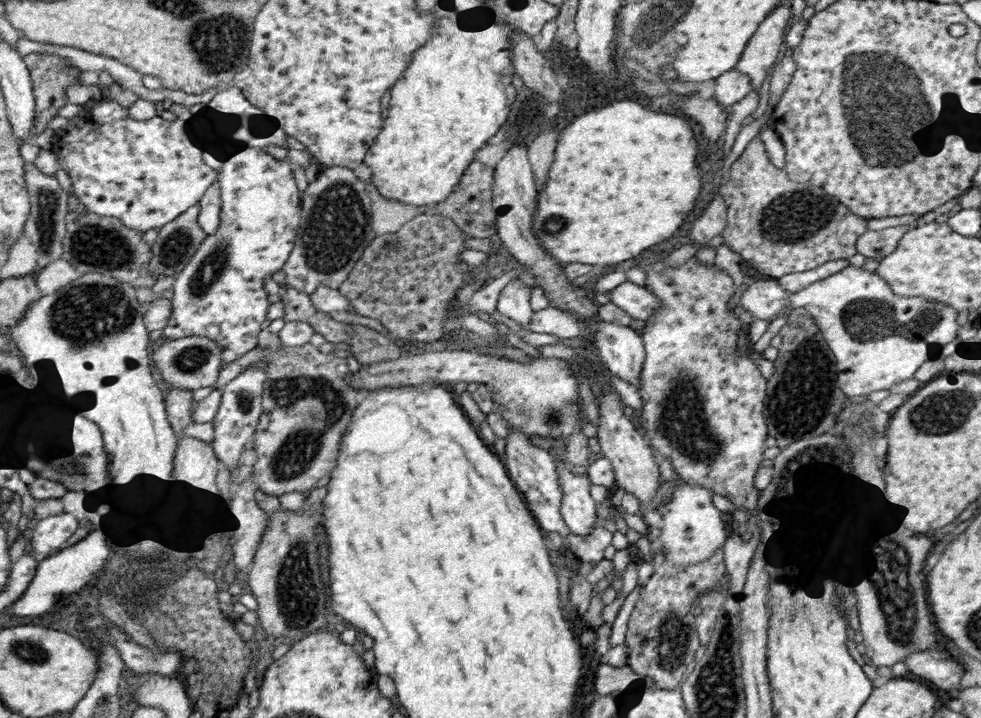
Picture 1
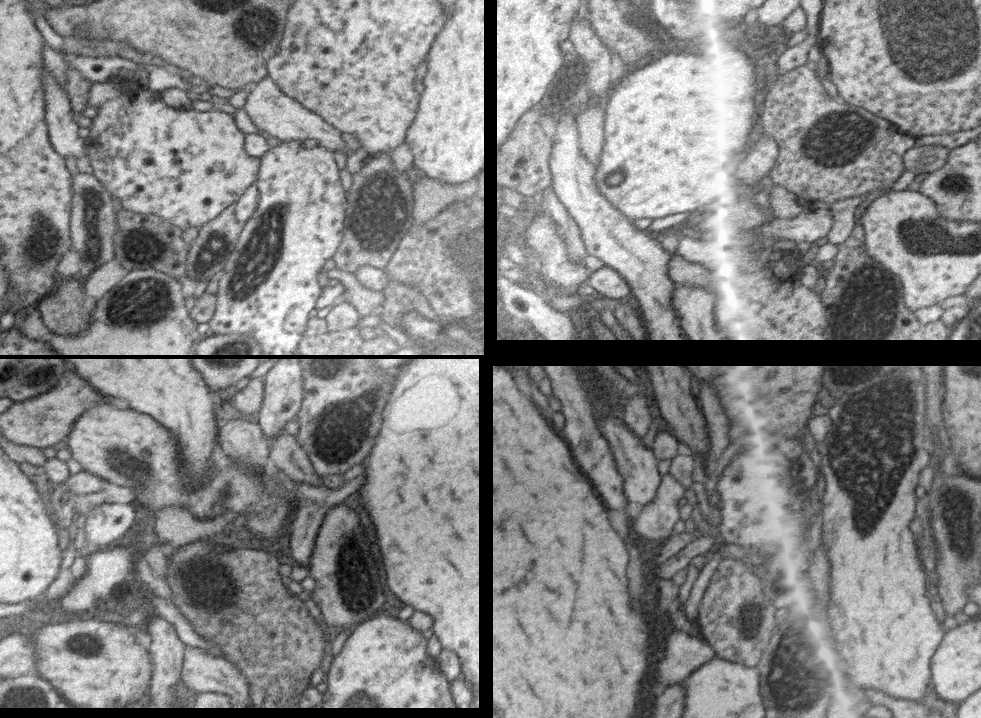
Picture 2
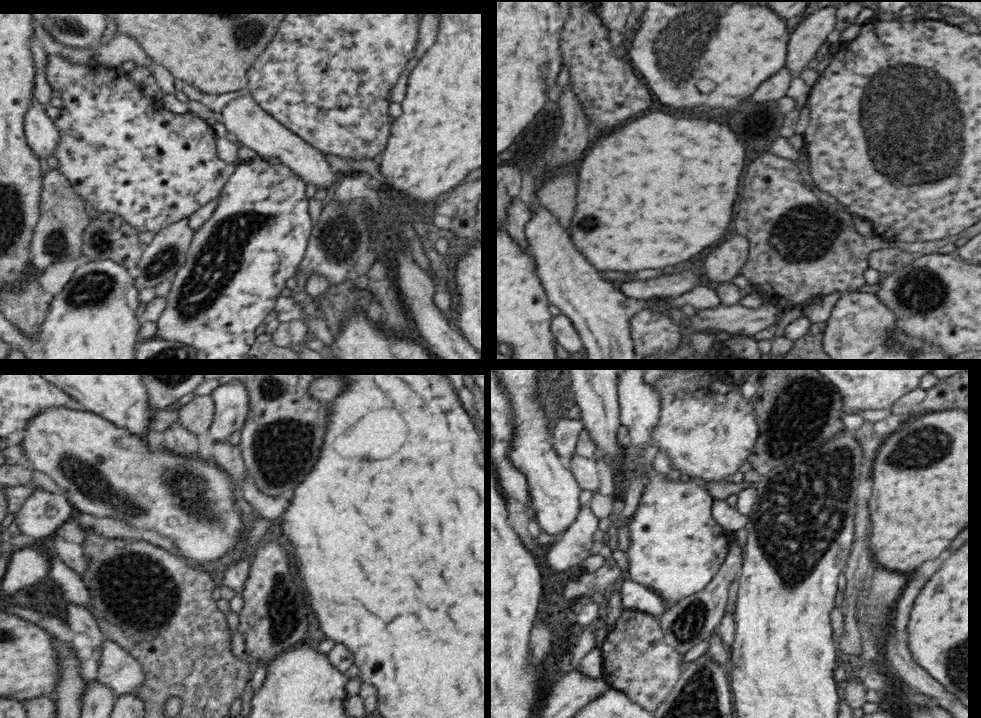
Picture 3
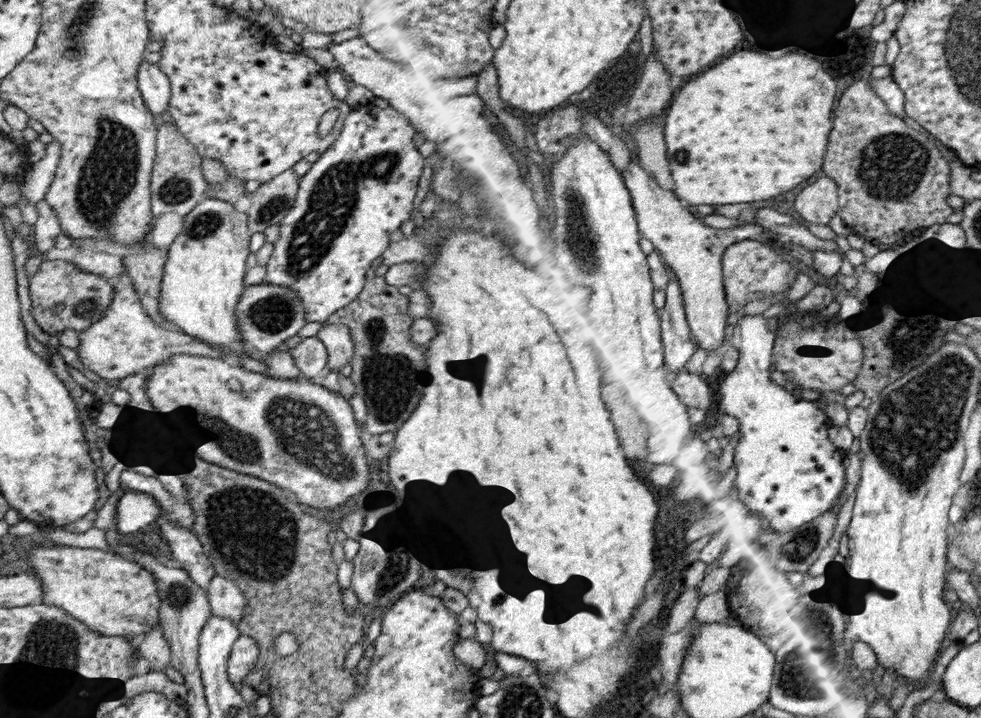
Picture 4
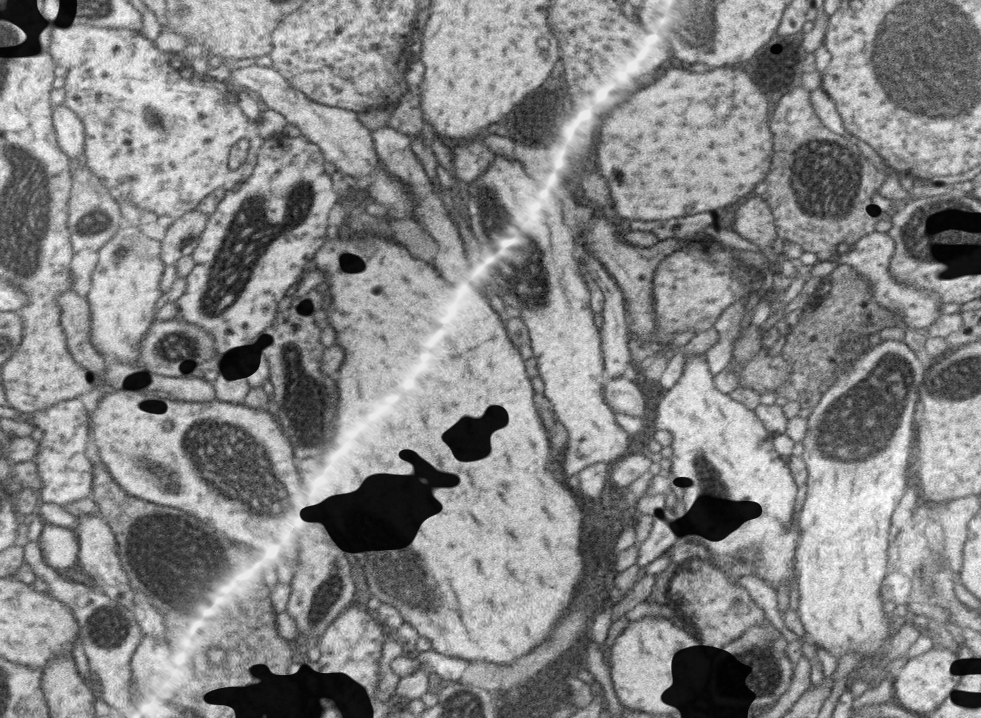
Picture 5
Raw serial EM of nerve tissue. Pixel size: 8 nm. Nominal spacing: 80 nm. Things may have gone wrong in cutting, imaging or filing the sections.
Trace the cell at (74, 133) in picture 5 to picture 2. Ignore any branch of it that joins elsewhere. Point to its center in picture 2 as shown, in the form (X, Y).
(65, 138)

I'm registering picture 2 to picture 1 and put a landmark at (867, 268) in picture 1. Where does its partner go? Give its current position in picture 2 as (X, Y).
(920, 185)

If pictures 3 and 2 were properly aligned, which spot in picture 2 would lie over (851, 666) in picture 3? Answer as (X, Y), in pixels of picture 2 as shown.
(941, 580)

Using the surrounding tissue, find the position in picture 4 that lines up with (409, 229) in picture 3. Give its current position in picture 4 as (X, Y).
(513, 154)

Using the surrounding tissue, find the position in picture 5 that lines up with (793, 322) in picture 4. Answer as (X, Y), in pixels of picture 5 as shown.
(732, 335)

